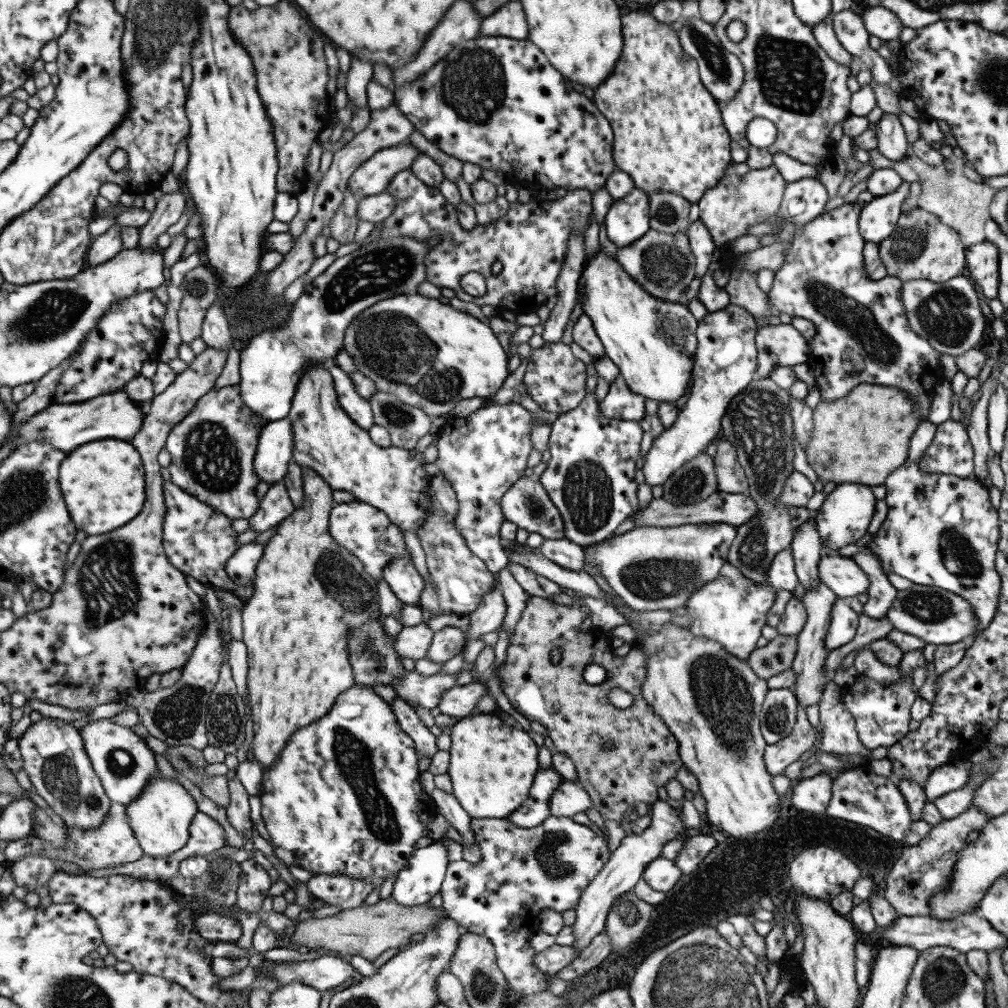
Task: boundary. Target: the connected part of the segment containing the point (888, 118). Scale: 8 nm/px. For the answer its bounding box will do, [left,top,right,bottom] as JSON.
[875,113,910,162]

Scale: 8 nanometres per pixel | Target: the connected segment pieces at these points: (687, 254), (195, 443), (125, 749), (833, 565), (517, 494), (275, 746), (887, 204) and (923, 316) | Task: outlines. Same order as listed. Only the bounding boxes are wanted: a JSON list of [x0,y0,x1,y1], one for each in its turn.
[[616,229,696,303],[164,385,267,519],[79,718,158,806],[819,555,871,598],[500,477,565,539],[242,467,384,772],[859,181,911,245],[901,273,986,357]]

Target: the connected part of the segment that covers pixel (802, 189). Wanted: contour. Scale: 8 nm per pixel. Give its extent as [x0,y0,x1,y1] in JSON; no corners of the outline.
[779,178,828,226]

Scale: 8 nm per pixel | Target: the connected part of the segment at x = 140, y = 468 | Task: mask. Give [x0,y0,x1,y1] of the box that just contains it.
[59,439,145,536]

